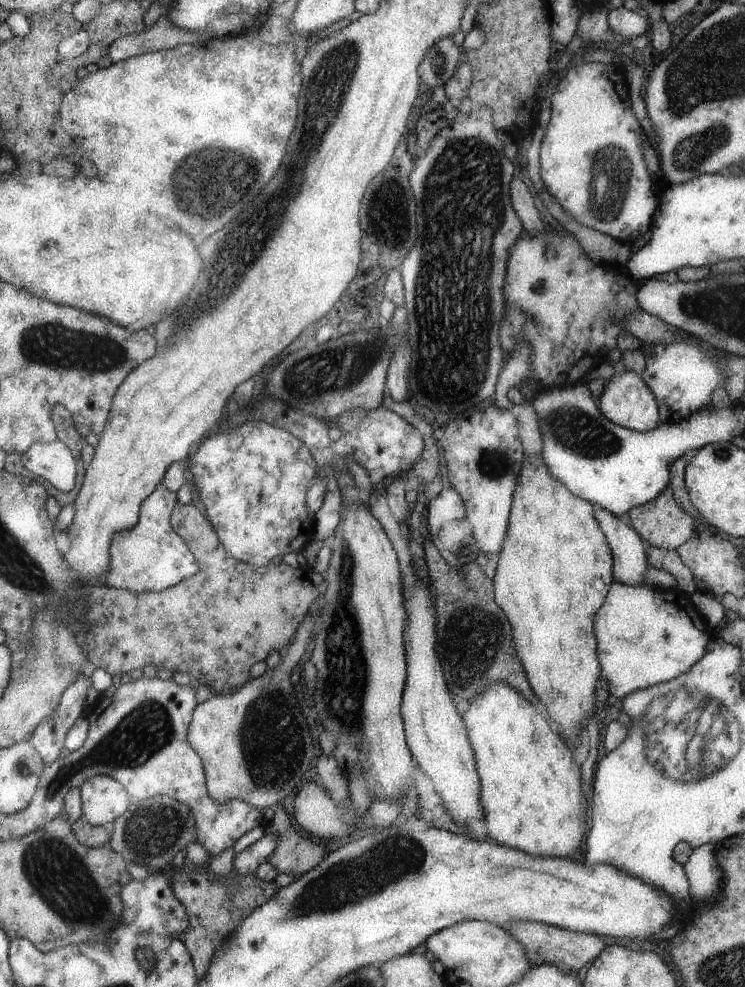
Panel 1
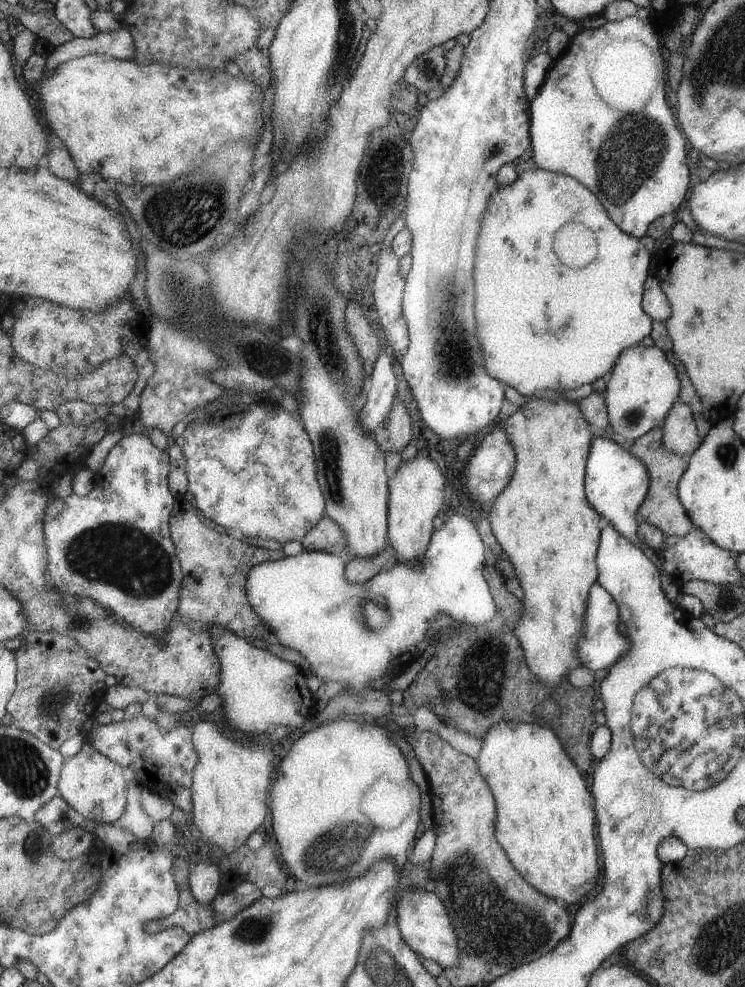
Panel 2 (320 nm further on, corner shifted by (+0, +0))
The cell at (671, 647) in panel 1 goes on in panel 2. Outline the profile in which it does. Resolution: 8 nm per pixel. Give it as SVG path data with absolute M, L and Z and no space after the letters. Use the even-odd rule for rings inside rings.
M599 584L591 586L590 593L587 594L587 610L583 616L583 630L581 630L581 640L579 640L580 665L587 669L597 672L597 670L609 670L611 666L615 666L615 662L619 662L619 658L623 658L623 654L627 654L627 650L631 648L629 638L617 631L619 624L619 608L609 592L603 590Z

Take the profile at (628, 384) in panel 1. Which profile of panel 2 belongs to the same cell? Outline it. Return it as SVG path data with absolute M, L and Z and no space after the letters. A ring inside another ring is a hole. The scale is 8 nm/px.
M635 344L619 354L614 368L607 374L607 386L602 394L608 415L608 431L635 441L666 418L667 410L679 394L679 379L663 351L654 346Z

